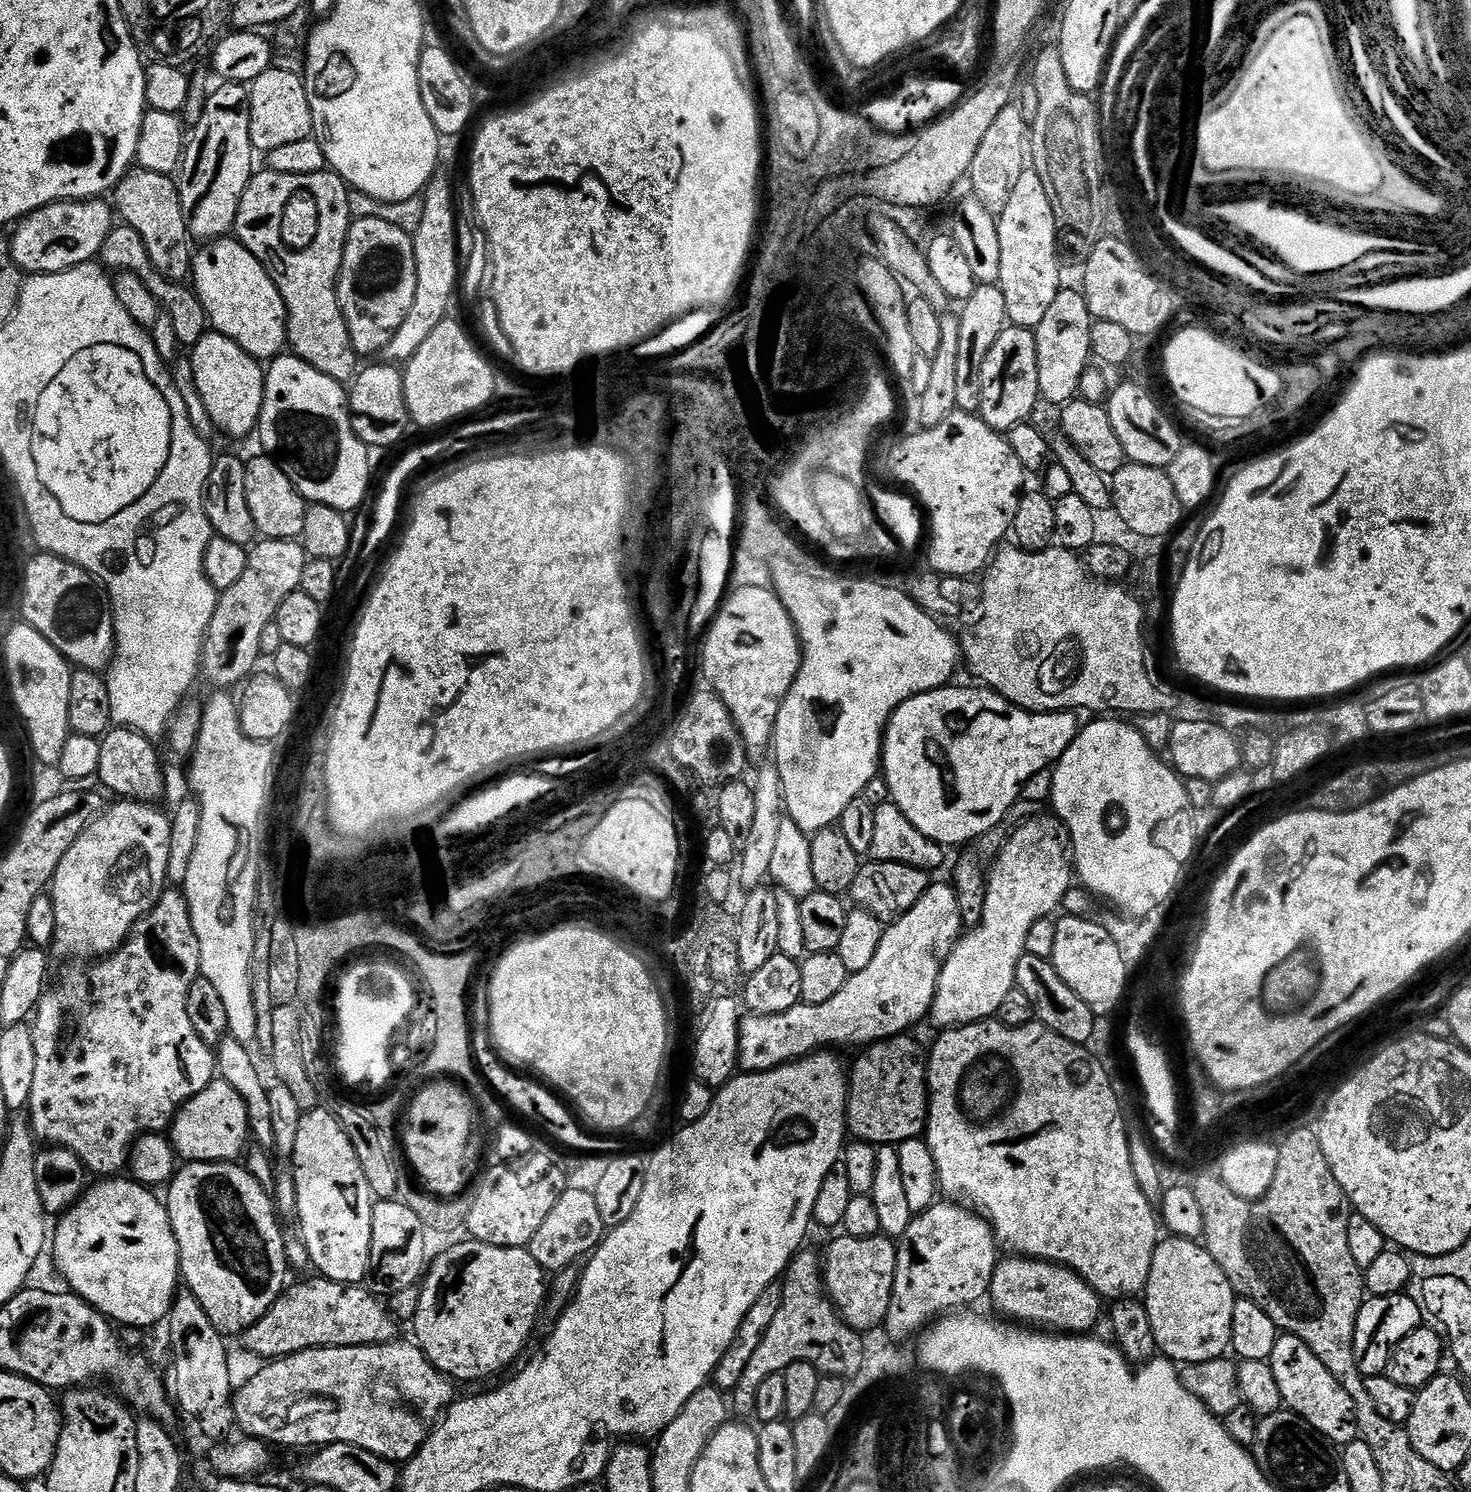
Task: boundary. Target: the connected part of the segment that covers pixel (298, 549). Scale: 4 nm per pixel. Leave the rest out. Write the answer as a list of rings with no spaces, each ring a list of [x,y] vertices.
[[[266,540],[248,548],[248,561],[242,579],[230,590],[219,593],[216,609],[210,618],[210,626],[204,635],[204,654],[202,657],[202,676],[216,687],[216,690],[228,690],[231,684],[243,685],[257,671],[256,663],[262,660],[260,647],[262,633],[270,626],[278,614],[278,606],[290,598],[290,594],[300,591],[302,570],[306,570],[310,557],[300,540]]]

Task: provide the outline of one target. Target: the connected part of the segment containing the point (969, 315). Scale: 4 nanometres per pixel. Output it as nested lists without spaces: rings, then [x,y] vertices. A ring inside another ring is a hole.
[[[982,282],[960,310],[957,403],[956,407],[962,412],[977,413],[981,406],[981,368],[990,354],[990,349],[998,340],[998,335],[1004,332],[1008,324],[1005,295],[999,285],[992,282]]]

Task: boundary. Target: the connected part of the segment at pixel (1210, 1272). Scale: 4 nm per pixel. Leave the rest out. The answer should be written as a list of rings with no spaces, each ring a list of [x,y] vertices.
[[[1181,1236],[1161,1239],[1154,1250],[1154,1262],[1150,1266],[1150,1278],[1144,1287],[1142,1299],[1146,1314],[1150,1314],[1150,1326],[1154,1329],[1157,1349],[1177,1365],[1218,1360],[1231,1349],[1234,1310],[1238,1297],[1222,1266],[1214,1262],[1203,1243],[1184,1240]]]

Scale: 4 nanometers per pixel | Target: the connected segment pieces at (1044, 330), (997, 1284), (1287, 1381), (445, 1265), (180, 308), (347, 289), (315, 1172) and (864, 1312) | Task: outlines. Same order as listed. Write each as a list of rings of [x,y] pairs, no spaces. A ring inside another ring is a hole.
[[[1068,286],[1061,287],[1050,311],[1042,317],[1042,322],[1034,330],[1038,342],[1038,384],[1045,401],[1063,406],[1077,399],[1080,383],[1093,359],[1090,346],[1092,322],[1083,291],[1076,289],[1075,292]]]
[[[1015,1254],[1005,1255],[996,1265],[994,1278],[988,1287],[988,1296],[993,1306],[1001,1312],[1001,1317],[1024,1326],[1035,1326],[1052,1334],[1088,1334],[1100,1320],[1102,1297],[1073,1268],[1067,1268],[1065,1264],[1056,1264],[1053,1260],[1036,1260],[1032,1256]]]
[[[1282,1334],[1274,1346],[1270,1361],[1278,1390],[1282,1390],[1285,1405],[1303,1420],[1310,1422],[1327,1440],[1337,1446],[1349,1444],[1357,1439],[1354,1404],[1350,1395],[1338,1384],[1334,1374],[1314,1356],[1306,1342],[1296,1336]]]
[[[483,1238],[475,1239],[448,1248],[431,1261],[422,1280],[416,1319],[410,1324],[416,1331],[415,1343],[420,1345],[428,1361],[453,1382],[484,1380],[506,1371],[523,1354],[550,1292],[544,1268],[534,1262],[527,1248],[490,1246]]]
[[[127,226],[114,227],[99,252],[98,260],[105,269],[111,270],[113,273],[133,272],[138,274],[138,278],[142,278],[146,282],[146,286],[150,286],[150,294],[154,294],[154,298],[158,298],[161,309],[170,314],[180,346],[191,350],[209,332],[208,315],[195,291],[183,283],[167,280],[158,272],[151,263],[150,254],[146,252],[142,234],[138,234],[138,230]]]
[[[378,218],[353,219],[346,250],[342,254],[340,284],[336,287],[336,296],[340,299],[340,309],[344,311],[344,320],[348,324],[348,333],[352,339],[352,348],[361,357],[383,353],[384,348],[394,338],[398,326],[406,322],[414,294],[418,290],[418,270],[414,258],[412,236],[398,226]]]
[[[317,1106],[301,1115],[290,1163],[290,1174],[296,1183],[294,1216],[295,1219],[300,1219],[298,1236],[309,1252],[311,1267],[320,1271],[317,1273],[325,1280],[333,1280],[339,1284],[363,1285],[367,1281],[370,1266],[374,1195],[346,1130],[327,1107]]]
[[[840,1234],[829,1246],[828,1253],[823,1253],[824,1286],[828,1290],[828,1296],[842,1319],[855,1332],[869,1334],[868,1332],[883,1325],[894,1290],[897,1247],[895,1239],[883,1234],[870,1238]]]

